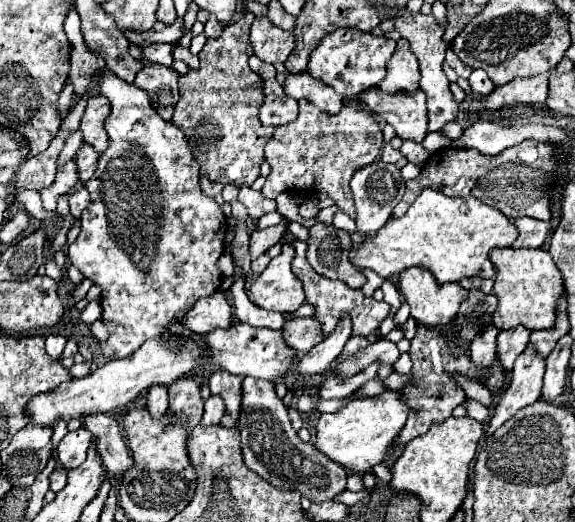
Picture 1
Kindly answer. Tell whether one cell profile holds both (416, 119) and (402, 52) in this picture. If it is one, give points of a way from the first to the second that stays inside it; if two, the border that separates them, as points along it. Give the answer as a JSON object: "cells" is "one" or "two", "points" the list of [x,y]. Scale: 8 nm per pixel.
{"cells":"two","points":[[378,86],[381,90],[383,90],[383,92],[388,93],[406,92],[409,94],[414,94],[419,89]]}

